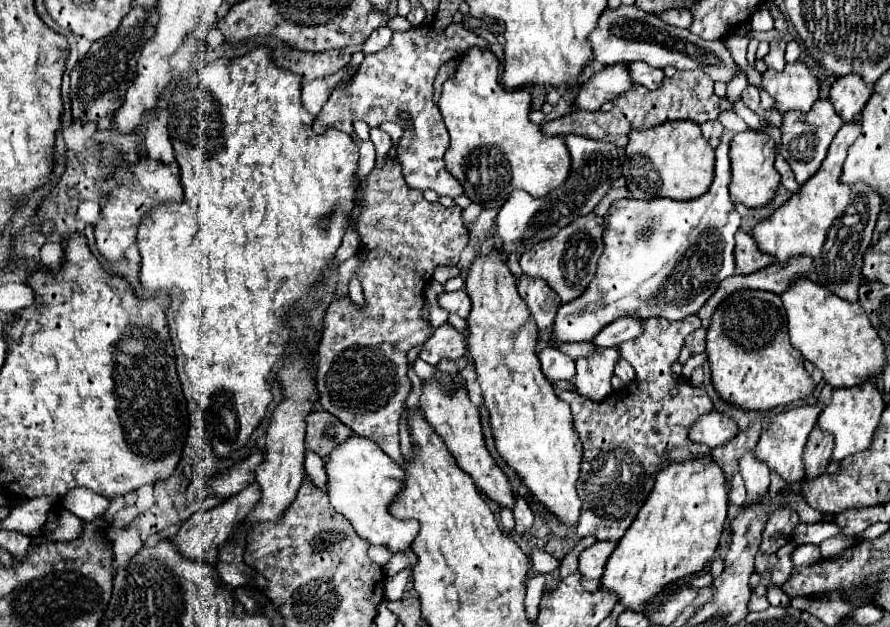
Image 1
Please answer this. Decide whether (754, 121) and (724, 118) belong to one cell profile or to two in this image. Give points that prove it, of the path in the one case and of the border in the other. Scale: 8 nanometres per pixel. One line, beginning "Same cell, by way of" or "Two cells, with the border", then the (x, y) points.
Two cells, with the border (732, 108), (736, 115), (742, 118), (752, 130)

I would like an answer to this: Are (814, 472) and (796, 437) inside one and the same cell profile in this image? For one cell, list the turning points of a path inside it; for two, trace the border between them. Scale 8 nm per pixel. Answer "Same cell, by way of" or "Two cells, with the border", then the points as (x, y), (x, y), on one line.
Two cells, with the border (803, 480), (805, 478), (805, 466), (802, 460), (803, 451), (805, 450), (810, 432), (817, 427)

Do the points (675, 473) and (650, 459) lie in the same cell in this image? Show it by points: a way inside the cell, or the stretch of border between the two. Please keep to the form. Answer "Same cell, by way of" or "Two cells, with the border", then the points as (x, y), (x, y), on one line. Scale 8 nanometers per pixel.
Two cells, with the border (638, 515), (642, 506), (646, 503), (646, 498), (654, 489), (656, 476), (660, 473), (660, 470), (673, 463), (682, 463), (710, 456)

